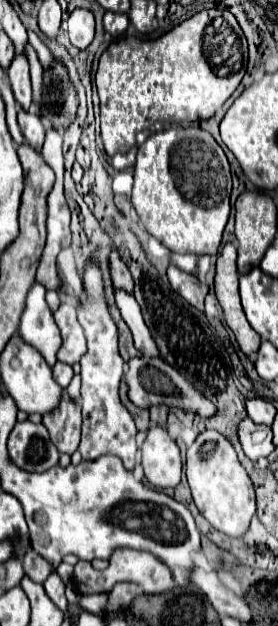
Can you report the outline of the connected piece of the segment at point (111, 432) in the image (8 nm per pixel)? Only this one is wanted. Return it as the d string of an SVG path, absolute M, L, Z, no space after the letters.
M91 261L85 269L85 301L79 305L79 323L85 329L87 353L81 359L81 405L83 427L79 451L83 461L93 461L101 455L117 455L127 471L133 471L137 463L135 423L131 413L119 399L119 383L123 379L123 359L117 351L117 325L113 323L103 297L103 281L99 267Z

